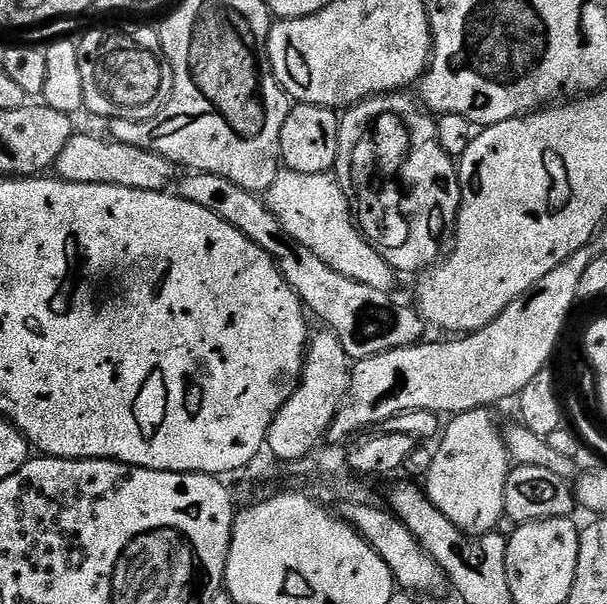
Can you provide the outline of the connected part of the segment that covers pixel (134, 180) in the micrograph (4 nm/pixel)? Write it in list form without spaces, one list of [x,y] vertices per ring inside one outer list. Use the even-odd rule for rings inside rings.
[[[72,133],[69,144],[65,144],[65,148],[61,148],[61,156],[57,156],[54,173],[73,184],[109,184],[134,190],[166,191],[170,187],[167,185],[176,181],[177,167],[174,162],[153,152],[145,152],[145,148],[133,148],[133,144],[121,144],[104,138],[98,138],[95,134]]]

